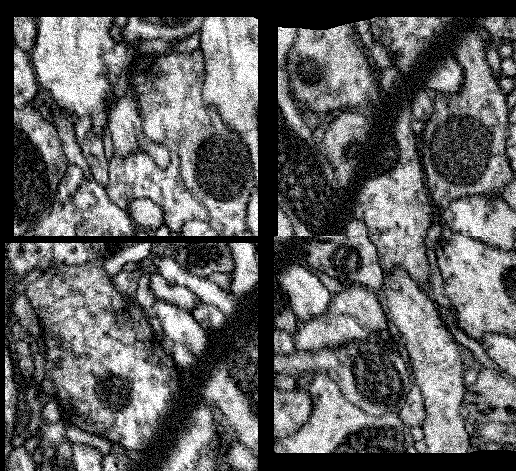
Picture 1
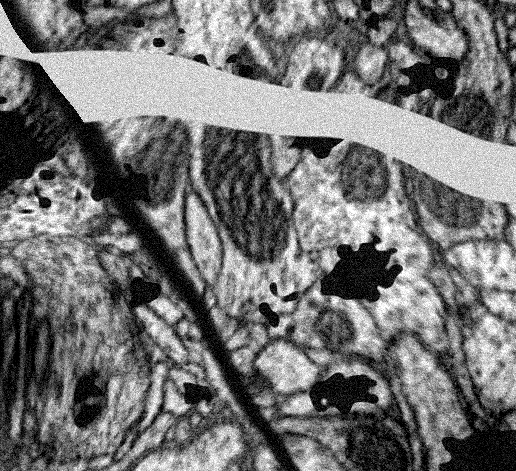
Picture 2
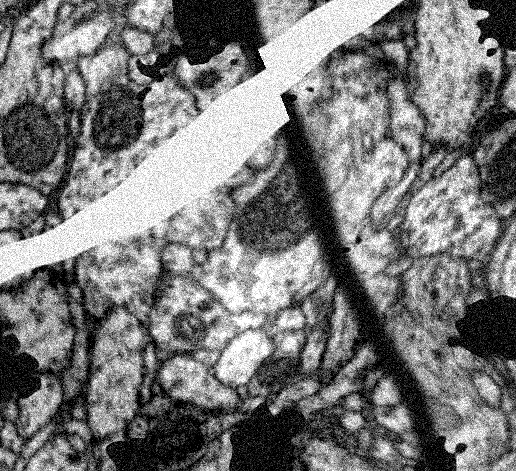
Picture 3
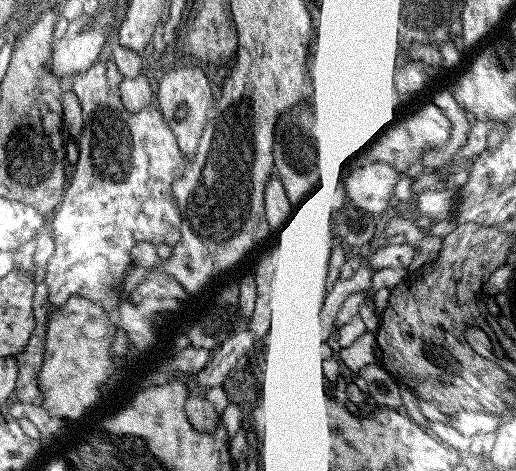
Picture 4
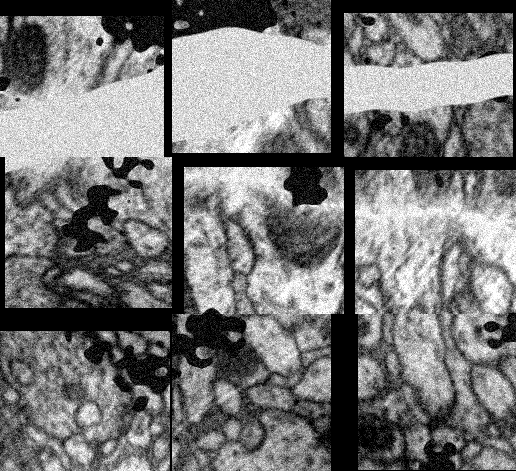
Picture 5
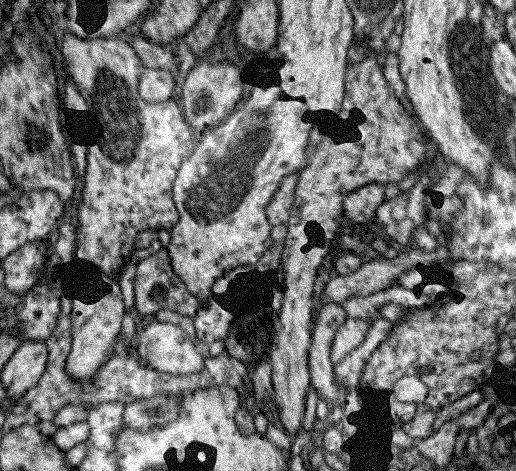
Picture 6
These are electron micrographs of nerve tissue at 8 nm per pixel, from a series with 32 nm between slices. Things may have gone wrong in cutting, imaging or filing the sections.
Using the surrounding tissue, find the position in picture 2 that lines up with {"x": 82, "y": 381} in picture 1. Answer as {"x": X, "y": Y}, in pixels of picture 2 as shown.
{"x": 63, "y": 396}

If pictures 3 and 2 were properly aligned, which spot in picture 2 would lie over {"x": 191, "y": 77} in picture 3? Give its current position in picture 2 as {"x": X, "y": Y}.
{"x": 328, "y": 76}

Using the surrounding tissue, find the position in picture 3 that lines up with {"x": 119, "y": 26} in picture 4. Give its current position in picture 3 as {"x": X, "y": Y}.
{"x": 133, "y": 8}

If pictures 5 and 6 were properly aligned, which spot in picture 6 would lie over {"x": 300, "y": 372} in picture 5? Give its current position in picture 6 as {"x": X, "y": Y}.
{"x": 194, "y": 340}

